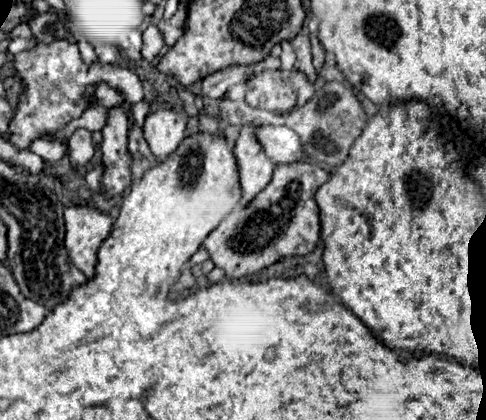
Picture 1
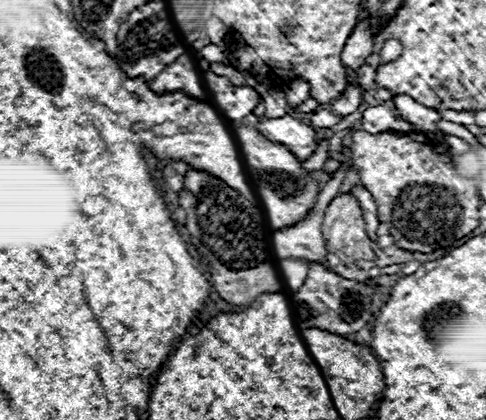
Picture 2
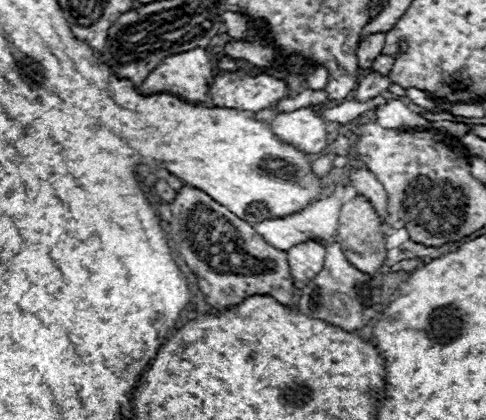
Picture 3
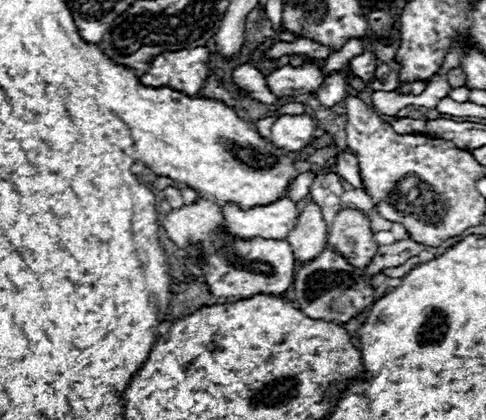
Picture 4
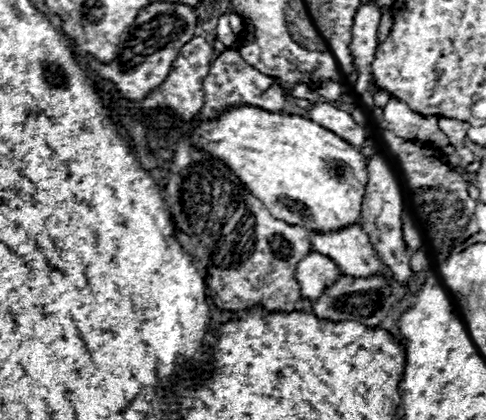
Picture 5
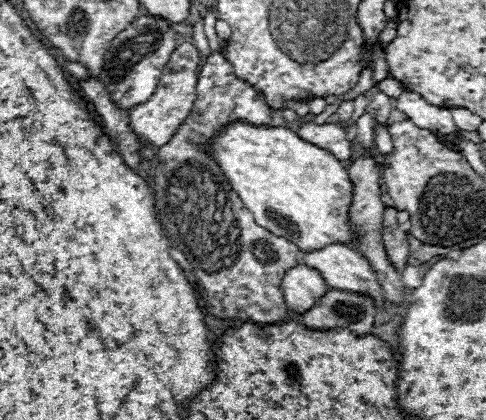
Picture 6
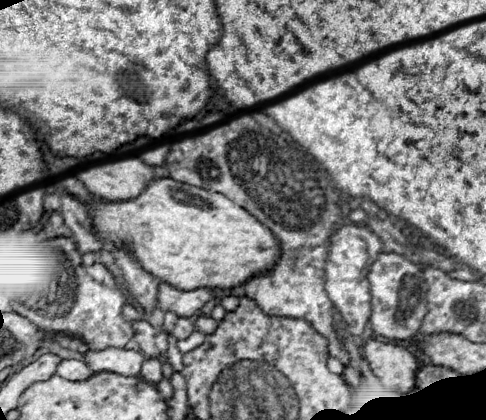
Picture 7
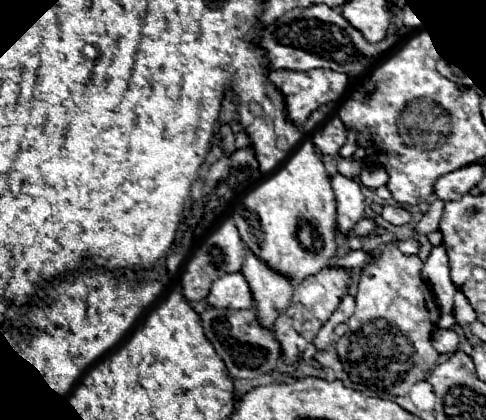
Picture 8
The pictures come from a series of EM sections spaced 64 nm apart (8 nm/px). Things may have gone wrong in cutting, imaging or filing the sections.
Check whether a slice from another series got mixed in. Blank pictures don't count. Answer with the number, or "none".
none

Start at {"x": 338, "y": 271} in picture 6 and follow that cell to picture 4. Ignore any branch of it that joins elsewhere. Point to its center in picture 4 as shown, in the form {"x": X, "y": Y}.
{"x": 274, "y": 222}

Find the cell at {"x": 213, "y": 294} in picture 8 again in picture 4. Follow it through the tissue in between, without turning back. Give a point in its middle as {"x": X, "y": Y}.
{"x": 308, "y": 238}

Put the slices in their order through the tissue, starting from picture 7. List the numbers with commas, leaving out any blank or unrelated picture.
7, 6, 5, 8, 2, 3, 1, 4

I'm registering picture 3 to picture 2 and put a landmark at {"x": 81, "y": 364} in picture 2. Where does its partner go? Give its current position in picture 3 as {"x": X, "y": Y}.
{"x": 71, "y": 368}

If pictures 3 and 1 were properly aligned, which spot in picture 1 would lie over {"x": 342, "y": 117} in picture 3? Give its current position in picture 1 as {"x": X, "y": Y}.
{"x": 158, "y": 85}

